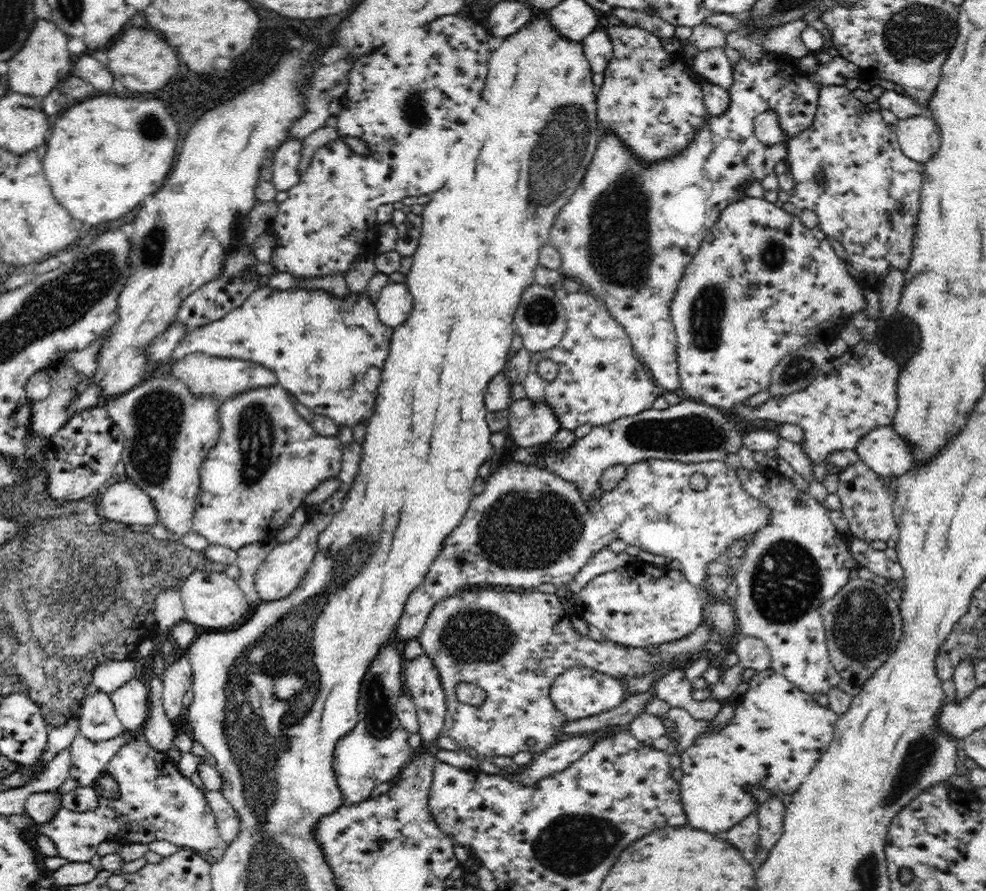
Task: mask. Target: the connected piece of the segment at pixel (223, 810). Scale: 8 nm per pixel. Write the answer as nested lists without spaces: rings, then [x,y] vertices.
[[[206,791],[206,800],[217,820],[217,827],[224,846],[235,841],[240,832],[240,817],[229,800],[220,792]]]

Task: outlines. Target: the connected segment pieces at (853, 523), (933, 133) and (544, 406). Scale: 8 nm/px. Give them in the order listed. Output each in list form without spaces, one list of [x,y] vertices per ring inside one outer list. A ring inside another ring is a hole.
[[[861,458],[852,466],[842,468],[838,475],[837,495],[841,500],[841,512],[848,520],[849,530],[859,540],[889,541],[898,533],[898,503],[894,482],[898,476],[880,476],[868,468]]]
[[[926,113],[900,119],[895,130],[902,152],[916,162],[928,162],[940,149],[941,133],[938,125]]]
[[[527,396],[514,399],[508,410],[505,431],[520,447],[536,447],[550,442],[562,429],[553,408],[543,400],[531,400]]]

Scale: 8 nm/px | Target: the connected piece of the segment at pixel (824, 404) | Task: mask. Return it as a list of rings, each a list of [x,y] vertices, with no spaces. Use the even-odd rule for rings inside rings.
[[[862,340],[840,357],[832,358],[811,382],[808,389],[779,399],[768,399],[760,408],[748,409],[744,404],[735,408],[735,412],[750,420],[782,420],[798,425],[803,430],[804,440],[800,442],[802,451],[810,457],[812,466],[826,464],[828,457],[839,450],[855,450],[859,442],[871,430],[878,426],[893,424],[898,410],[898,379],[900,366],[885,356],[874,343],[862,343]]]

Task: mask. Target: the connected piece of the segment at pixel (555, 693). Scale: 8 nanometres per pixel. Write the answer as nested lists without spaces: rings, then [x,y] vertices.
[[[584,667],[565,670],[554,679],[550,689],[553,704],[570,722],[590,718],[616,708],[628,695],[622,681]]]

